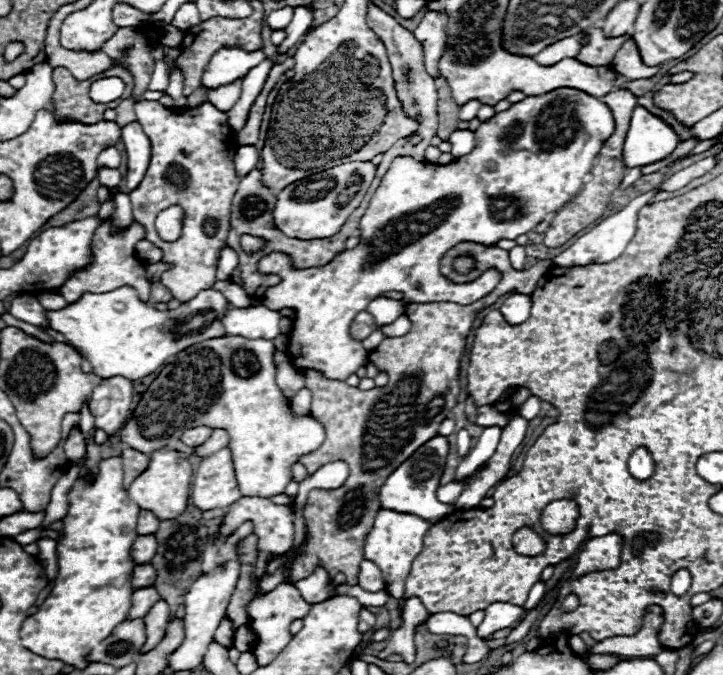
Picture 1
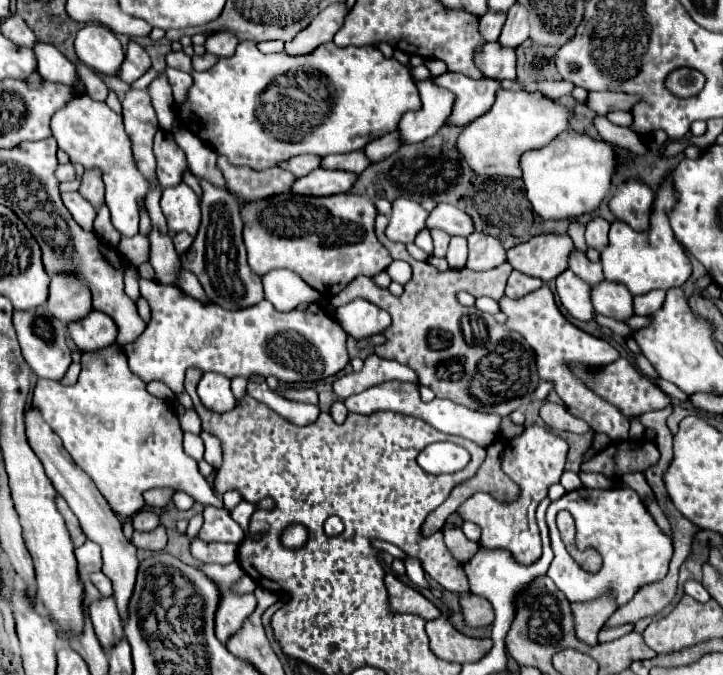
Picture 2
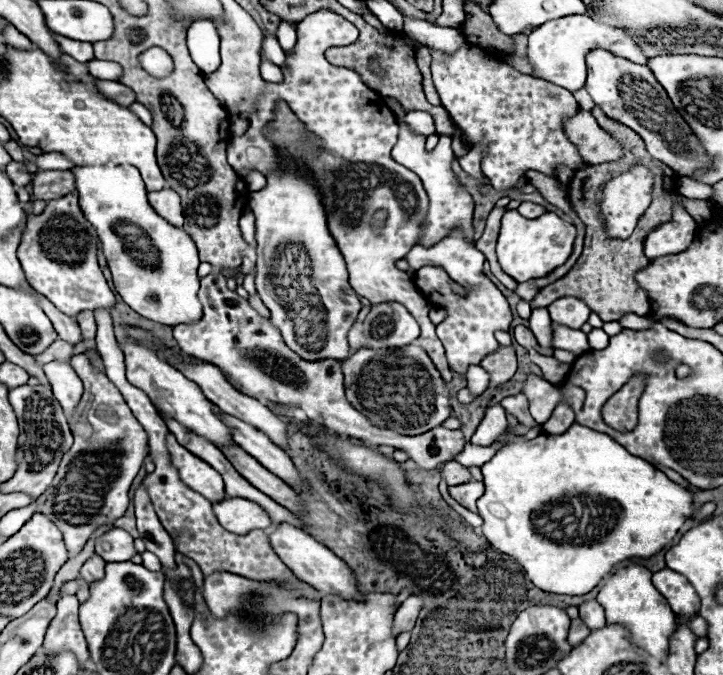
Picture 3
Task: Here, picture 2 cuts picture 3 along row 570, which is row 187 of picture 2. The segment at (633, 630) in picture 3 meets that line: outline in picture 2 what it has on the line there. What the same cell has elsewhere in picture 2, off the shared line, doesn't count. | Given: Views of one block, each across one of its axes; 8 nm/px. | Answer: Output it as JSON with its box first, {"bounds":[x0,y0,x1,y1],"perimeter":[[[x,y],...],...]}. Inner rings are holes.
{"bounds":[608,178,654,230],"perimeter":[[[628,178],[616,188],[614,196],[608,202],[608,208],[618,220],[624,220],[634,230],[648,230],[652,202],[654,192],[650,186],[640,178]]]}

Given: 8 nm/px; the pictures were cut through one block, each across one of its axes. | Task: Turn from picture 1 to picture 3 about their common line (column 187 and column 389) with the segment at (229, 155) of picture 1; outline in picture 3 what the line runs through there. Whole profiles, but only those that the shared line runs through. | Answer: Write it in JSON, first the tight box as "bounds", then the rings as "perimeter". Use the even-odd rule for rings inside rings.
{"bounds":[228,10,452,382],"perimeter":[[[320,10],[306,16],[296,30],[296,48],[286,54],[286,66],[282,68],[284,82],[264,82],[260,98],[252,104],[254,110],[250,112],[248,132],[240,138],[232,138],[228,144],[228,162],[240,176],[246,176],[248,170],[268,174],[268,170],[276,168],[276,150],[272,148],[272,142],[264,138],[262,128],[272,120],[276,102],[288,100],[292,112],[306,124],[306,130],[316,134],[322,142],[324,152],[312,160],[312,170],[324,194],[328,228],[344,254],[352,288],[372,304],[388,300],[404,304],[420,324],[416,344],[428,352],[442,380],[450,382],[452,370],[448,368],[442,342],[436,336],[436,326],[428,318],[432,304],[428,304],[428,300],[418,292],[412,278],[394,266],[394,262],[402,260],[418,242],[420,222],[428,208],[428,196],[420,178],[402,164],[396,164],[390,156],[390,150],[398,140],[396,116],[386,104],[382,104],[384,98],[368,88],[354,70],[332,66],[324,58],[328,48],[350,45],[358,38],[358,30],[352,22],[332,10]],[[380,208],[388,212],[388,218],[382,232],[374,234],[370,228],[370,216]]]}

